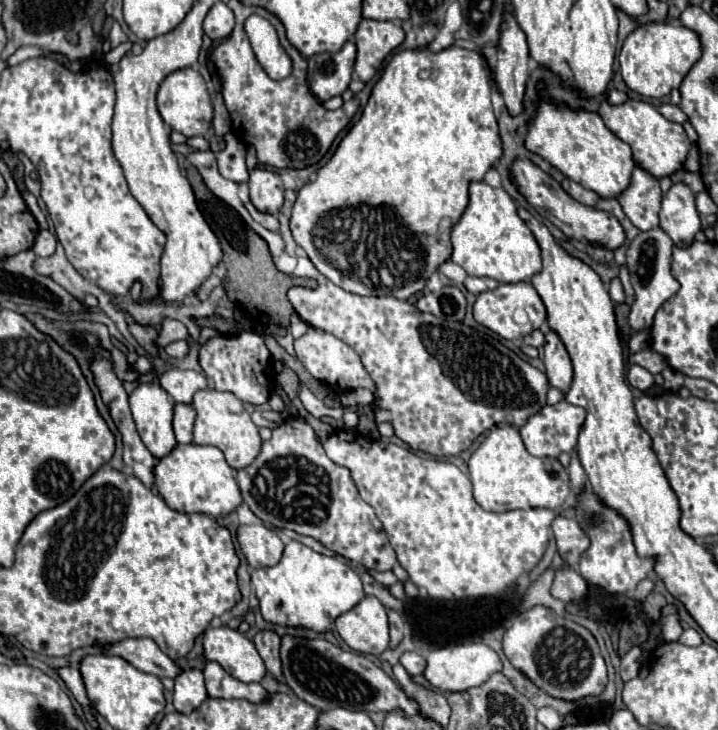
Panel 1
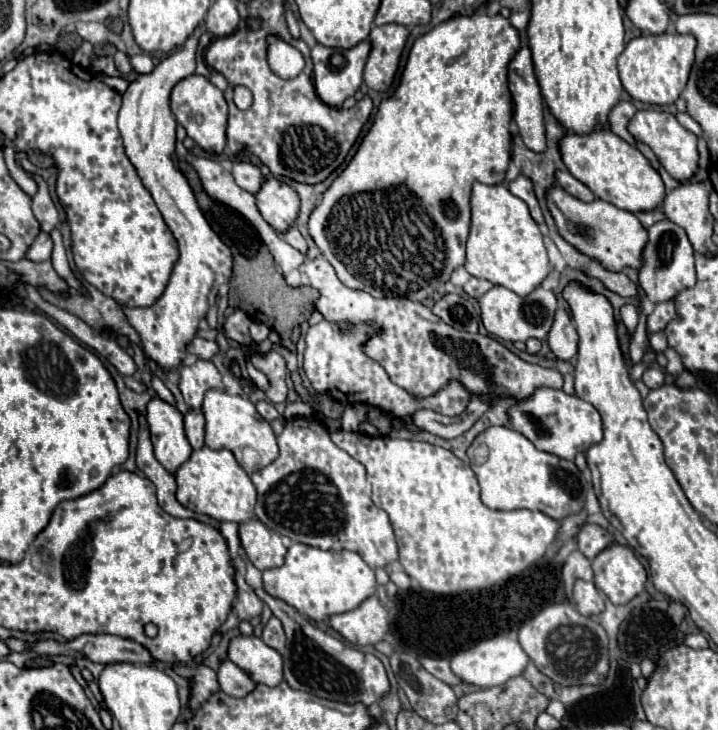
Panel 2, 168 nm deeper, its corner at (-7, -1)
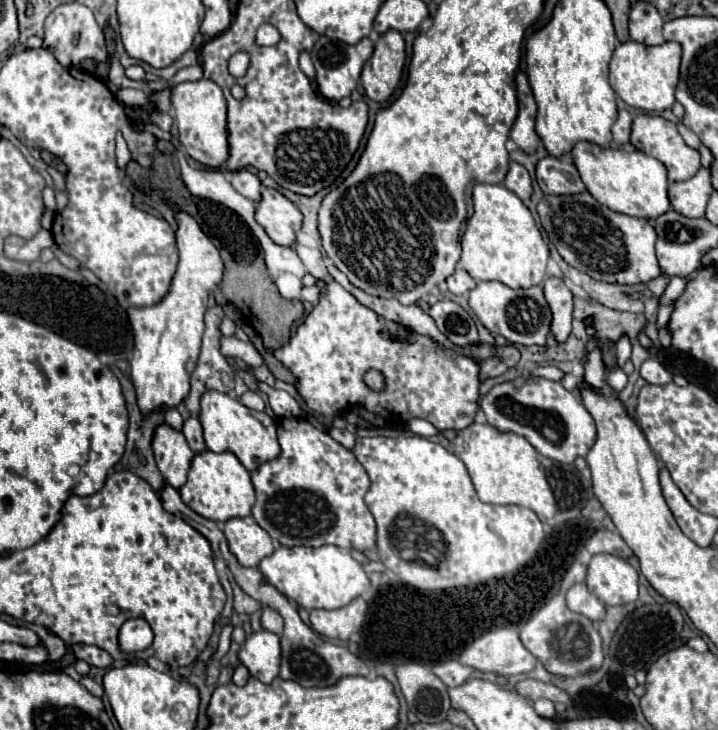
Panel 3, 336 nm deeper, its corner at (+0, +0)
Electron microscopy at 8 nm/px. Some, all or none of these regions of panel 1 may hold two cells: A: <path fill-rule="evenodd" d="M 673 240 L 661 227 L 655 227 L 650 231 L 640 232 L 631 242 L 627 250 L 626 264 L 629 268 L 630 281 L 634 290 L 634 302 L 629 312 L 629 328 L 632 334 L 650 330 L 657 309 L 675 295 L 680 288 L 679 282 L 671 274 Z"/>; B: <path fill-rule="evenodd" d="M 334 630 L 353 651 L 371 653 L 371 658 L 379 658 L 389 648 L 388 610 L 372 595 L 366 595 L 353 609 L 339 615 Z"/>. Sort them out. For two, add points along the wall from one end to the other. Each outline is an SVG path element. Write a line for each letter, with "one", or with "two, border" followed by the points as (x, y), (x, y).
A: one
B: one

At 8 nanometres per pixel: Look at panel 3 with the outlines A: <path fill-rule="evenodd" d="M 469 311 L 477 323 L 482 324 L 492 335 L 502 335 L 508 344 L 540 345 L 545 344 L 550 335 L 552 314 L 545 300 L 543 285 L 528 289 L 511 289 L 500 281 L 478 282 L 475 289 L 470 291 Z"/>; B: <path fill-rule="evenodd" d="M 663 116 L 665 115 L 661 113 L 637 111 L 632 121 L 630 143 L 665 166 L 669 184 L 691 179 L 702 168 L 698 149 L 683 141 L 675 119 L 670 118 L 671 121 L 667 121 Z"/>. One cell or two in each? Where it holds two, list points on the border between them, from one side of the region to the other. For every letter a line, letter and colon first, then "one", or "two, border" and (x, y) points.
A: one
B: one

